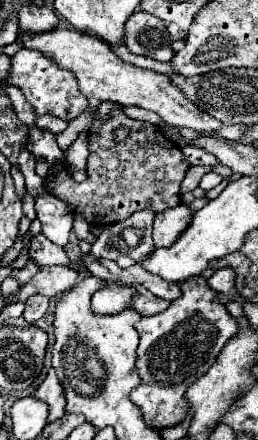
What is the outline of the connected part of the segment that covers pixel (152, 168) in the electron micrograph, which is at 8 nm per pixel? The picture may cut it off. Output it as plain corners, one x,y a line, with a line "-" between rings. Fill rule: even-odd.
113,107
109,119
97,131
89,133
87,145
87,179
83,183
75,183
73,177
55,177
53,169
47,177
47,191
57,199
67,201
73,211
79,211
89,221
89,225
105,227
123,221
141,209
161,213
181,203
179,185
191,165
163,129
147,121
131,119
121,107
-
119,127
127,127
129,135
125,141
117,143
115,131

